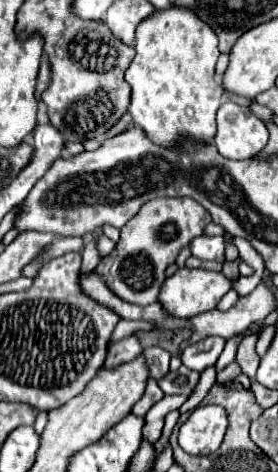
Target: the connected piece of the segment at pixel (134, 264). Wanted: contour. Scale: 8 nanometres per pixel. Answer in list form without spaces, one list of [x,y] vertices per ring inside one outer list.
[[[155,198],[145,202],[123,228],[121,240],[115,250],[101,260],[97,272],[107,286],[125,302],[137,306],[149,306],[157,302],[161,284],[165,282],[165,270],[175,262],[183,246],[203,234],[203,226],[211,222],[211,216],[193,198]]]

